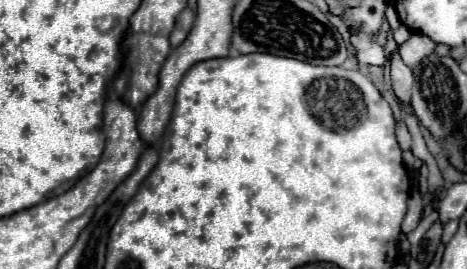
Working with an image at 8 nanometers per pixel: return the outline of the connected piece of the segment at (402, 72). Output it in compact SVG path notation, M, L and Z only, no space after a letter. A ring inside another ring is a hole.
M394 50L390 58L390 76L392 76L396 98L400 100L402 106L410 106L410 86L414 82L414 76L412 70L402 62L398 50Z

